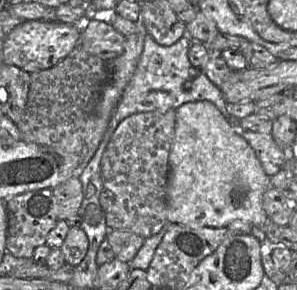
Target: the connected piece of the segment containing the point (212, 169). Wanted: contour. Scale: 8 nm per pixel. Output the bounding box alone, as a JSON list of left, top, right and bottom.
[166,102,272,228]

